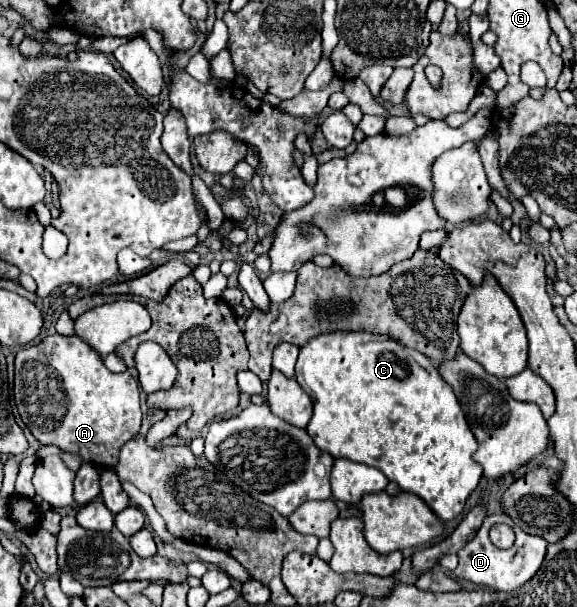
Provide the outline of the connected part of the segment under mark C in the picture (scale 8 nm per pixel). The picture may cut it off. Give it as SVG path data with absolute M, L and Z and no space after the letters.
M329 333L313 337L301 347L295 379L313 397L313 417L307 433L319 449L333 457L345 457L379 469L403 491L419 495L443 521L451 521L461 513L467 497L481 481L483 469L471 459L477 441L451 385L443 381L437 363L389 337L373 339L367 333Z

